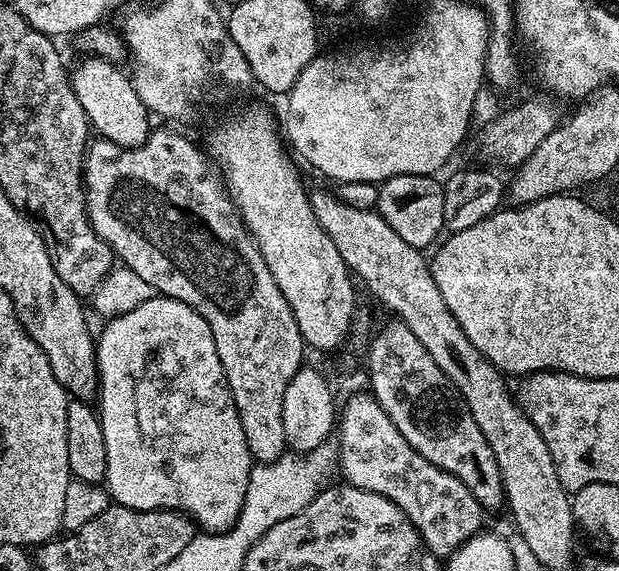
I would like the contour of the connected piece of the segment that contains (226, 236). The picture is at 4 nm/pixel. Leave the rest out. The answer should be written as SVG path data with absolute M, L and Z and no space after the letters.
M156 128L141 146L119 146L110 140L97 137L87 147L82 177L85 185L84 207L88 209L88 219L94 228L94 232L98 236L102 236L102 240L106 240L106 244L112 250L113 255L125 267L138 273L147 283L152 284L157 295L173 298L182 304L186 304L191 310L198 312L198 316L202 316L202 320L206 320L206 324L210 328L210 336L214 336L214 348L218 348L218 360L222 360L222 368L226 372L228 387L232 393L234 404L238 408L238 416L242 420L242 432L246 432L246 444L250 448L253 459L257 463L278 460L284 451L288 450L286 427L282 425L282 396L286 396L286 387L289 386L290 380L294 380L294 376L300 371L300 367L305 365L304 350L306 351L306 343L303 332L298 328L298 320L294 320L294 312L290 308L286 296L282 296L278 284L274 284L274 276L270 276L270 268L266 268L266 260L262 256L258 244L252 239L252 234L244 222L244 217L240 215L231 196L228 195L228 188L220 177L220 171L210 161L207 153L201 147L199 150L186 135L175 134L172 130Z

